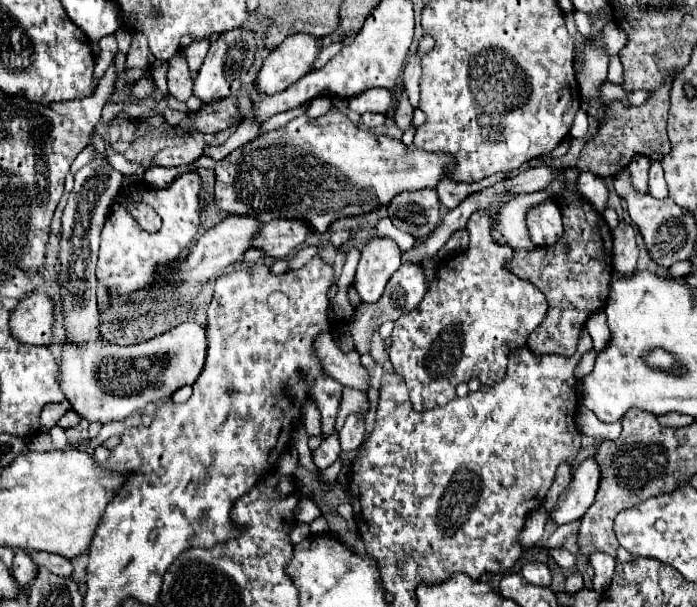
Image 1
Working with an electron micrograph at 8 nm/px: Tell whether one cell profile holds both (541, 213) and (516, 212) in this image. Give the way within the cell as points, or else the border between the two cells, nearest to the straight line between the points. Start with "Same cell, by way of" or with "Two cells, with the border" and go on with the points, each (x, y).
Two cells, with the border (535, 247), (534, 243), (530, 240), (530, 237), (527, 235), (527, 211), (532, 206), (535, 206), (540, 202), (545, 202), (546, 200), (553, 199)

